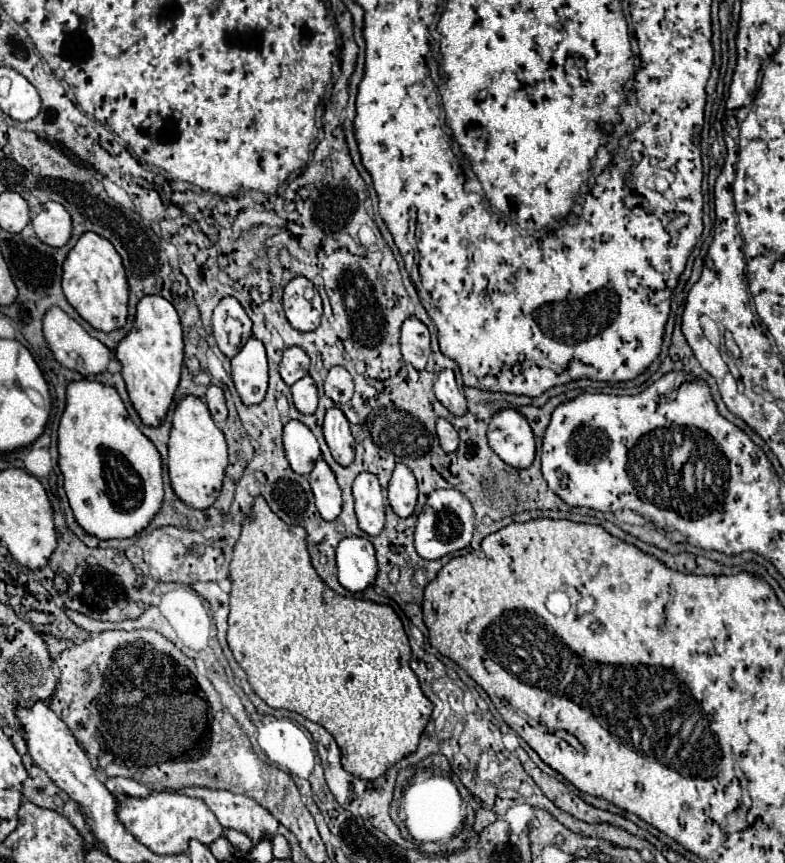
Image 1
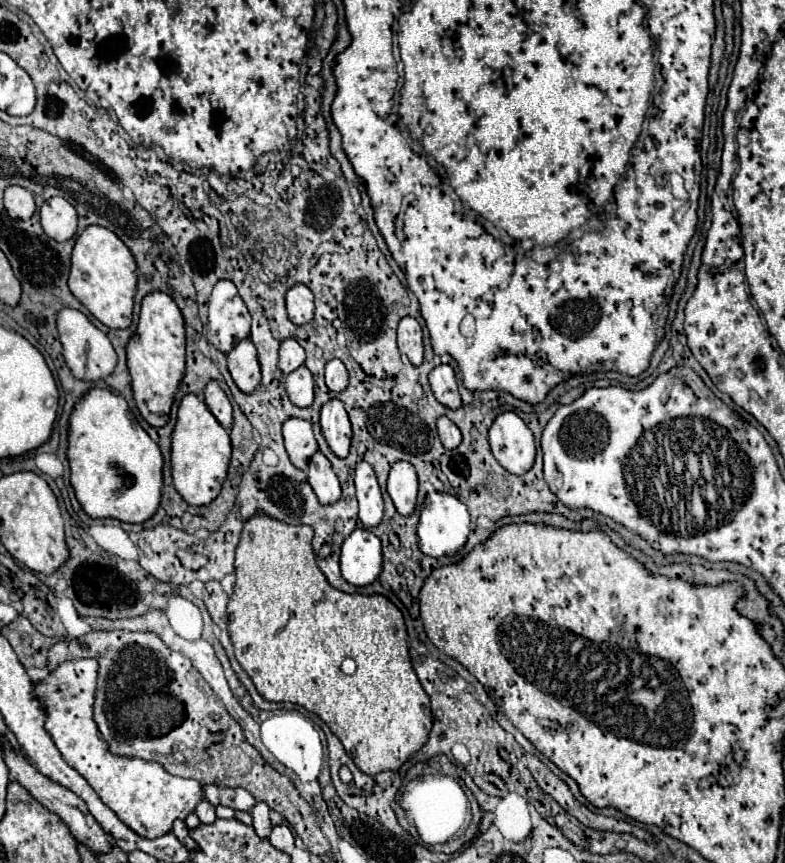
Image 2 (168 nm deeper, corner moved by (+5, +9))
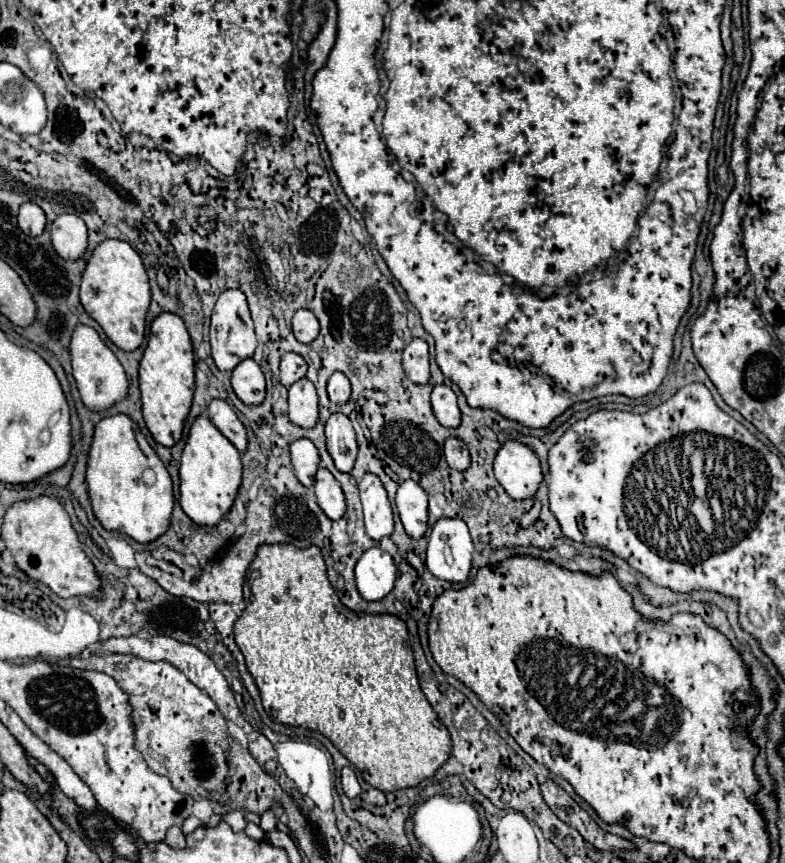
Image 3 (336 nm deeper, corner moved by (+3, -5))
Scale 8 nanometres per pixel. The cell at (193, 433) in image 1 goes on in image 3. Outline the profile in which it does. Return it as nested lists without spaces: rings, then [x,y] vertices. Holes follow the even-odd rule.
[[[197,416],[197,420],[189,428],[189,436],[181,454],[179,480],[181,480],[179,504],[183,512],[199,526],[215,526],[229,512],[237,496],[241,484],[239,452],[205,416]]]

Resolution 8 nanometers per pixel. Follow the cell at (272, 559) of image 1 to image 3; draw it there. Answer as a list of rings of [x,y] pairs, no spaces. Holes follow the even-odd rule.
[[[261,544],[257,548],[257,554],[247,570],[245,576],[245,586],[243,586],[243,598],[245,598],[245,612],[239,618],[239,632],[241,636],[235,636],[235,642],[239,646],[239,650],[245,656],[245,664],[249,674],[253,676],[259,692],[261,692],[261,700],[263,700],[263,708],[269,714],[269,718],[273,722],[281,722],[281,724],[291,724],[291,726],[305,726],[309,730],[317,730],[323,736],[327,736],[335,748],[341,750],[341,754],[363,774],[363,780],[383,792],[393,792],[399,788],[409,788],[409,786],[417,786],[421,780],[431,778],[437,768],[449,758],[451,754],[451,740],[449,740],[449,732],[447,728],[441,724],[441,720],[437,718],[435,710],[431,708],[431,704],[427,702],[425,694],[419,688],[417,682],[417,674],[415,674],[415,662],[413,662],[413,650],[409,644],[409,632],[403,620],[399,620],[393,614],[357,614],[353,610],[349,610],[345,604],[341,604],[341,600],[337,598],[333,586],[329,584],[327,578],[327,570],[325,570],[325,562],[321,556],[321,550],[317,546],[307,546],[307,548],[297,548],[293,544]]]

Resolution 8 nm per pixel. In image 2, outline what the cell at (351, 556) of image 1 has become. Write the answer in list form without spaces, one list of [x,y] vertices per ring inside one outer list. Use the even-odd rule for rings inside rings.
[[[357,528],[343,542],[341,548],[341,574],[353,586],[367,586],[377,580],[383,566],[381,540],[365,530]]]

